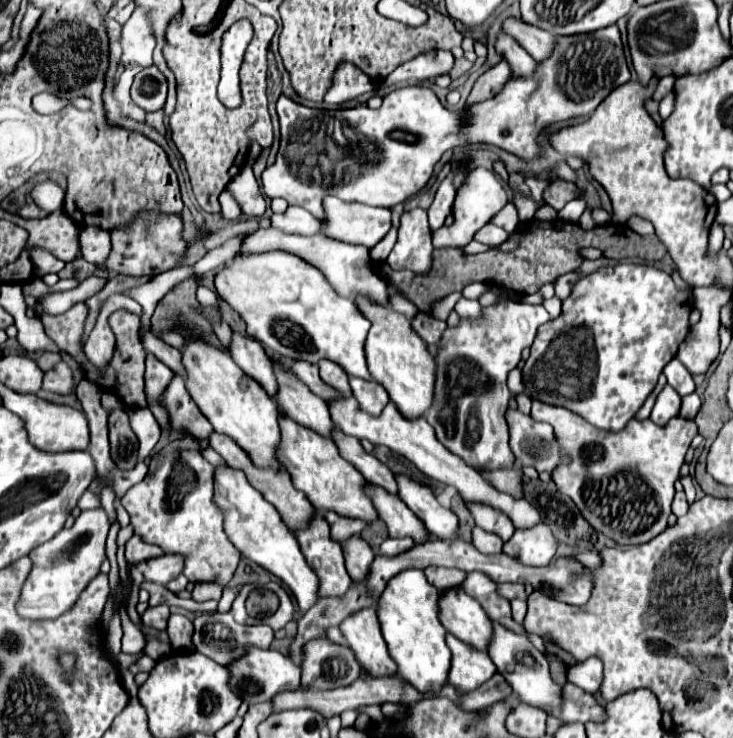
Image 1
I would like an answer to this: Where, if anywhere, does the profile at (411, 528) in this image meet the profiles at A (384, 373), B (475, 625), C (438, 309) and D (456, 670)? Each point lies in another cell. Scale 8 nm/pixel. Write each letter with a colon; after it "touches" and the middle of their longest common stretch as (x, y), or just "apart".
A: apart
B: apart
C: apart
D: apart

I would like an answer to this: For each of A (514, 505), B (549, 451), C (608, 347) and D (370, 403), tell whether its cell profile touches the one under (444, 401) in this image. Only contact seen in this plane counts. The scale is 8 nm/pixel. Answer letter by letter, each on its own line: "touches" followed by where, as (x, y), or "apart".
A: touches (445, 446)
B: touches (508, 436)
C: touches (538, 329)
D: apart

